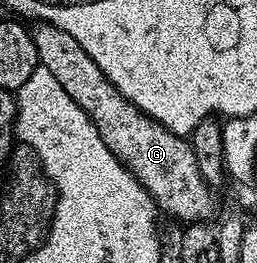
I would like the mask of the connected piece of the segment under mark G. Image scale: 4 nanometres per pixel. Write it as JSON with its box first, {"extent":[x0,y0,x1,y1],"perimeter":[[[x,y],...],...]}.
{"extent":[29,20,215,224],"perimeter":[[[38,20],[29,27],[29,32],[32,36],[32,44],[36,44],[40,65],[48,68],[48,72],[52,72],[52,76],[56,76],[56,80],[64,88],[64,92],[68,92],[68,96],[72,96],[72,100],[76,100],[76,104],[80,104],[80,108],[84,108],[84,112],[96,124],[104,144],[108,144],[110,151],[134,171],[140,184],[154,198],[154,205],[158,207],[159,211],[165,215],[166,213],[171,214],[174,218],[182,217],[183,223],[186,224],[210,220],[214,214],[215,191],[207,186],[204,176],[200,176],[194,163],[193,149],[182,150],[183,135],[172,133],[168,128],[164,128],[164,124],[152,120],[143,110],[136,108],[136,104],[129,102],[112,85],[108,76],[104,76],[104,72],[100,72],[100,64],[96,64],[96,60],[92,60],[92,56],[88,56],[88,52],[84,52],[84,48],[80,48],[80,43],[72,36],[68,36],[68,32],[64,32],[64,28],[56,28],[50,22]]]}

